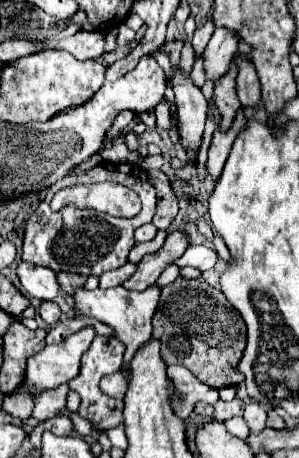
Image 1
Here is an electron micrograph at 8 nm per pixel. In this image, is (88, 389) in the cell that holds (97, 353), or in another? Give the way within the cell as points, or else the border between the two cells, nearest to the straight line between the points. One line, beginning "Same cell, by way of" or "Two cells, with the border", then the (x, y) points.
Same cell, by way of (88, 360)

